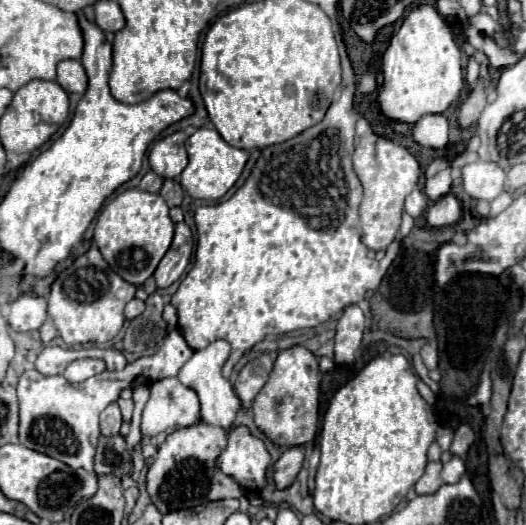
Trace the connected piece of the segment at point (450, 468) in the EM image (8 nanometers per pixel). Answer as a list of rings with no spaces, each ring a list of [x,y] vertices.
[[[453,456],[447,464],[443,464],[443,472],[441,472],[443,482],[453,484],[453,482],[457,482],[463,474],[465,474],[465,462],[463,462],[459,456]]]

